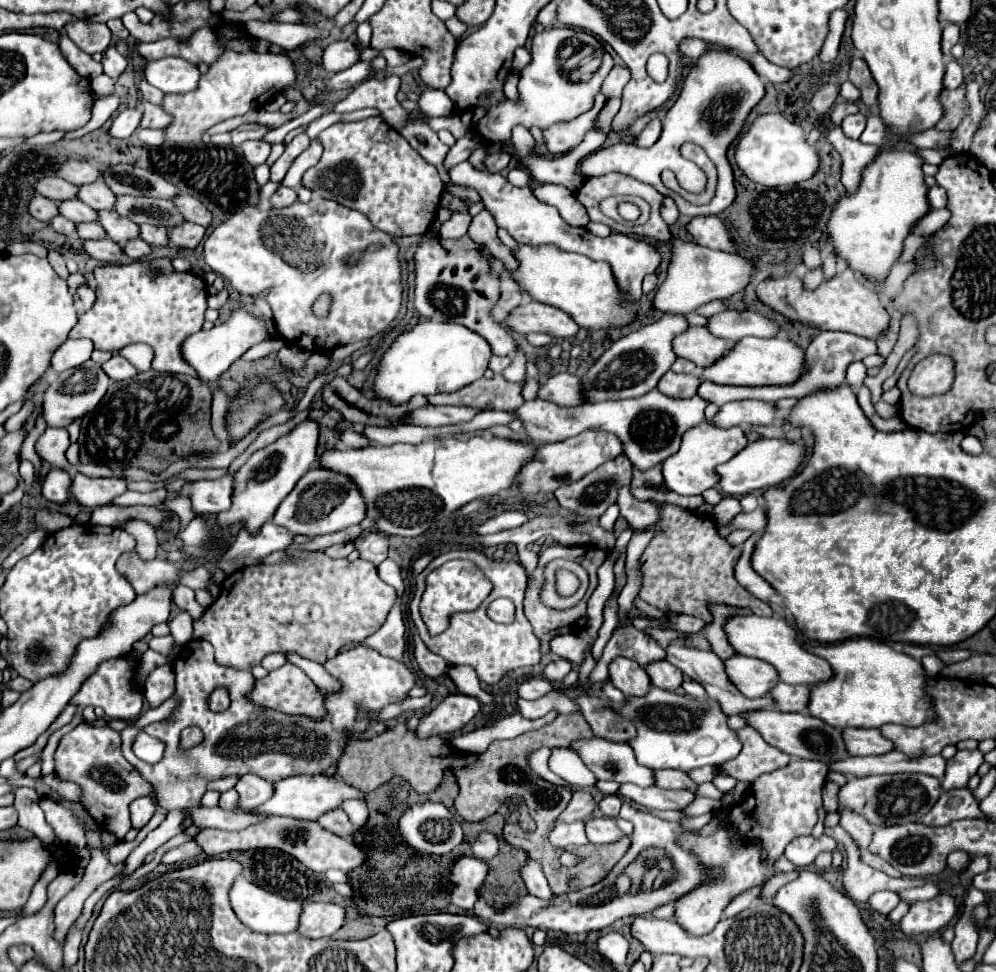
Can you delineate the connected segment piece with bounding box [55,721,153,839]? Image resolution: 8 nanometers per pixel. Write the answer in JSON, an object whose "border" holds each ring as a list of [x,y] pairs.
{"border":[[[81,721],[73,731],[69,731],[57,745],[55,775],[59,781],[71,781],[81,787],[81,805],[101,829],[113,833],[117,839],[123,839],[131,829],[131,801],[153,793],[153,785],[149,785],[149,781],[145,781],[129,761],[125,761],[121,753],[121,733],[107,725],[93,727]]]}

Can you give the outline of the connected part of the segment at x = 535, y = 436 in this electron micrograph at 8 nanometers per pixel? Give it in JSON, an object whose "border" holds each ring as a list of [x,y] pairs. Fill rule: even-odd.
{"border":[[[653,389],[639,399],[585,403],[575,409],[565,409],[565,407],[559,407],[551,401],[543,401],[537,397],[533,401],[525,401],[521,407],[517,407],[511,413],[515,413],[519,421],[523,423],[523,431],[527,433],[527,437],[539,443],[563,441],[587,429],[601,429],[601,431],[615,433],[621,439],[629,461],[637,469],[647,471],[653,465],[677,453],[683,433],[705,421],[705,415],[703,415],[705,407],[707,407],[707,401],[701,399],[699,395],[689,397],[689,399],[679,399],[679,397],[661,395],[657,389]]]}

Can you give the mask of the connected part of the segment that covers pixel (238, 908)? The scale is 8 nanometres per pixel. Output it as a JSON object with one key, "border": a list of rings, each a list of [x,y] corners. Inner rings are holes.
{"border":[[[239,877],[233,883],[229,899],[231,899],[231,907],[233,907],[235,915],[241,919],[243,925],[247,925],[253,931],[259,931],[259,933],[293,933],[293,931],[297,931],[299,917],[301,917],[301,903],[297,903],[293,899],[283,899],[275,893],[269,893],[269,891],[257,887],[255,883],[249,883],[243,877]]]}

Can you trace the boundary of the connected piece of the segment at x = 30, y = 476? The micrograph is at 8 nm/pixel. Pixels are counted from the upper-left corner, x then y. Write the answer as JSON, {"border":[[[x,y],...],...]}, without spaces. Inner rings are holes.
{"border":[[[22,460],[19,466],[19,473],[24,480],[26,487],[30,488],[34,481],[34,467],[27,460]]]}

